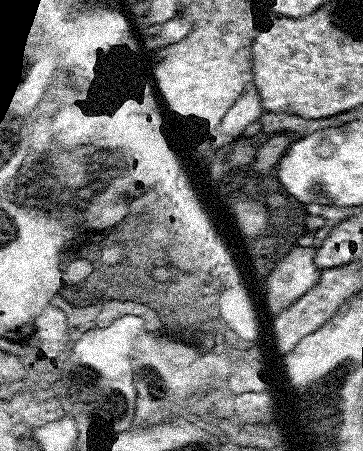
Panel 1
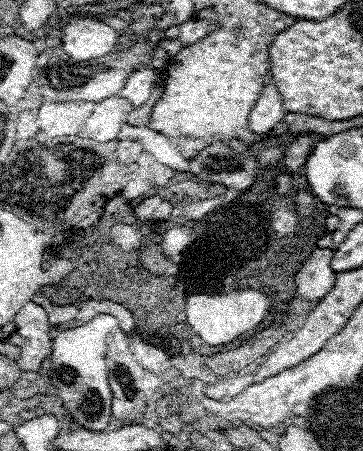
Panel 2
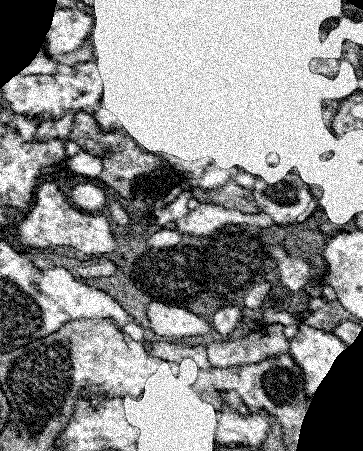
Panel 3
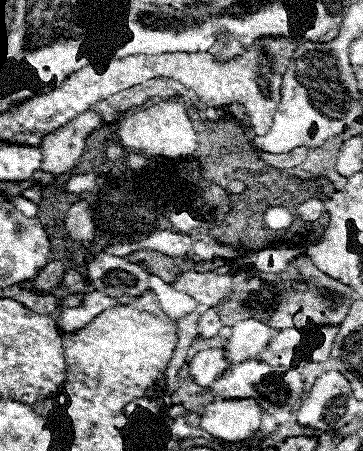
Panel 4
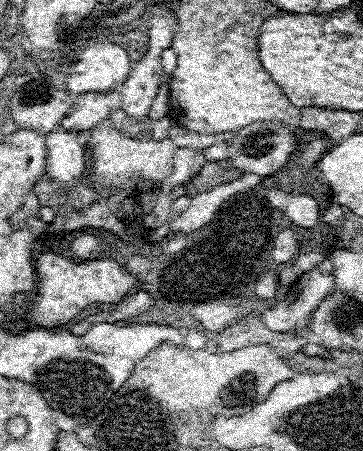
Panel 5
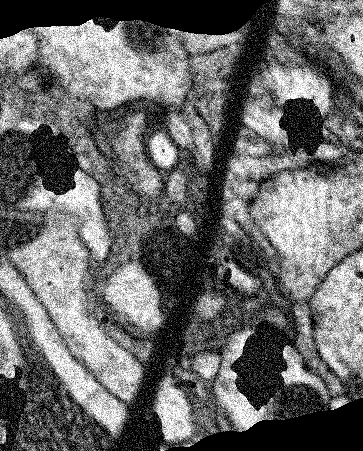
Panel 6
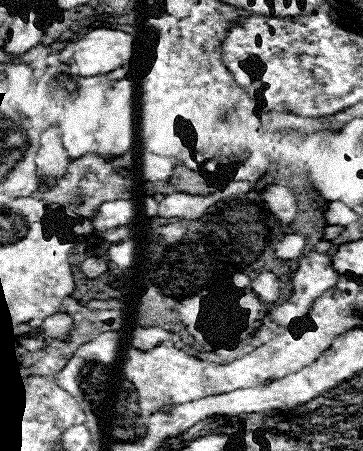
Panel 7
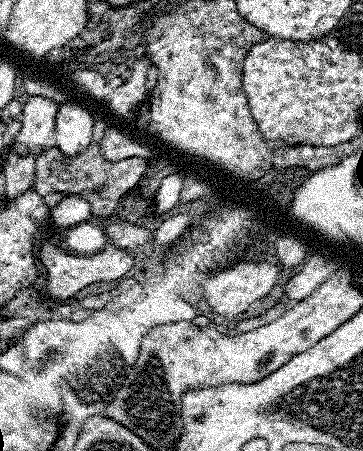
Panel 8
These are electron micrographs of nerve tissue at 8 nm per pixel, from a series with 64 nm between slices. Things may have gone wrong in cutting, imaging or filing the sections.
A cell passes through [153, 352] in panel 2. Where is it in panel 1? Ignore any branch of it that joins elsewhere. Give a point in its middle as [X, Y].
[182, 355]

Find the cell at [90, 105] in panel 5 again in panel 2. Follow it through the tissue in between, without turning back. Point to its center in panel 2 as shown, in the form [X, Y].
[139, 88]

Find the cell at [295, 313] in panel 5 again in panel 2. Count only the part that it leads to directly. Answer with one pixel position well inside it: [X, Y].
[316, 279]

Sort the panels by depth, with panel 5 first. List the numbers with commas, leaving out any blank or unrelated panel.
5, 3, 8, 6, 7, 4, 1, 2

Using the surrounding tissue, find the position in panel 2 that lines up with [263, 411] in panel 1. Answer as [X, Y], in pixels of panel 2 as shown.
[222, 418]

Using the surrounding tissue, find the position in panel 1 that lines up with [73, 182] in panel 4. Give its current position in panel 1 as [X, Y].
[271, 246]

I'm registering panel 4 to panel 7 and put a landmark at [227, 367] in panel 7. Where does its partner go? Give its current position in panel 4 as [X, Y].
[161, 78]

